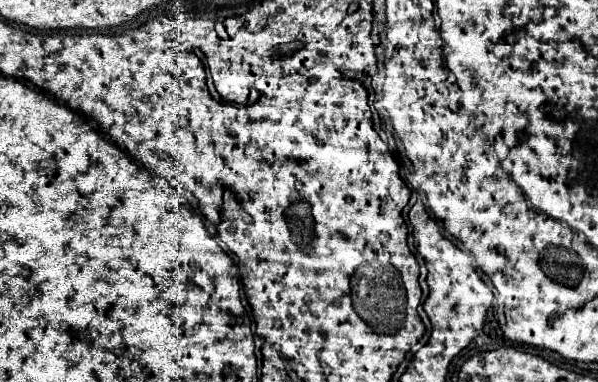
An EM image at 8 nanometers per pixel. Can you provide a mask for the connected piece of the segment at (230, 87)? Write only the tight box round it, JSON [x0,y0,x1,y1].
[196,36,256,105]

